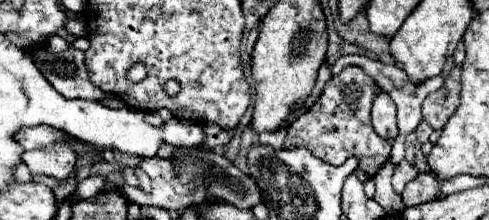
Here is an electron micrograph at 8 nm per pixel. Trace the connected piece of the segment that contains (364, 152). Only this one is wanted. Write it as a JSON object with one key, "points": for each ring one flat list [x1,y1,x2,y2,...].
{"points":[[356,65,344,67,326,83,320,99,310,109,306,109,300,119,288,129,284,147,306,147,310,153,330,165,342,165,348,157,358,155,360,169,368,177,374,177,376,171,388,161,392,145,380,139,372,129,372,93,376,93,376,81,372,77,368,77]]}

